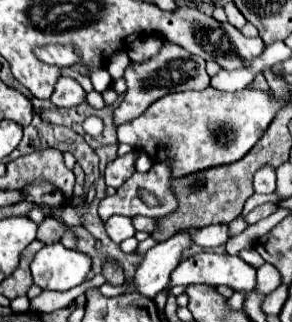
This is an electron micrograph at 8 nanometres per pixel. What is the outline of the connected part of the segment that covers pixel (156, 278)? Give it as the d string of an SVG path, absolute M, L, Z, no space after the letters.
M188 231L176 233L174 237L170 237L162 243L156 243L144 255L144 261L138 265L138 269L130 281L132 291L136 291L148 299L154 299L156 293L160 293L162 289L168 287L172 271L182 261L182 251L186 251L192 245L194 245L192 233L188 233Z

